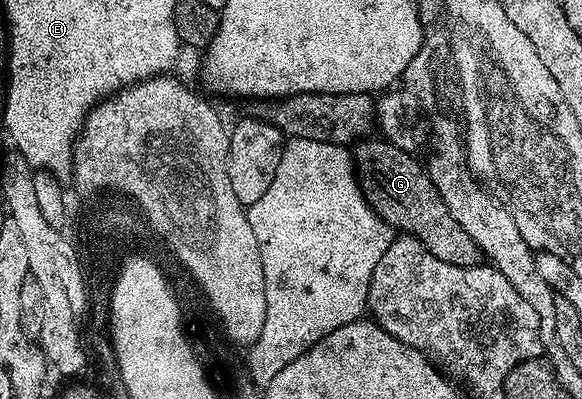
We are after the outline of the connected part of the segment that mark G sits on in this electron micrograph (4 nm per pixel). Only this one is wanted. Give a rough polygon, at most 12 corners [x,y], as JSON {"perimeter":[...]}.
{"perimeter":[[387,139],[354,156],[369,204],[447,264],[482,253],[428,169]]}

